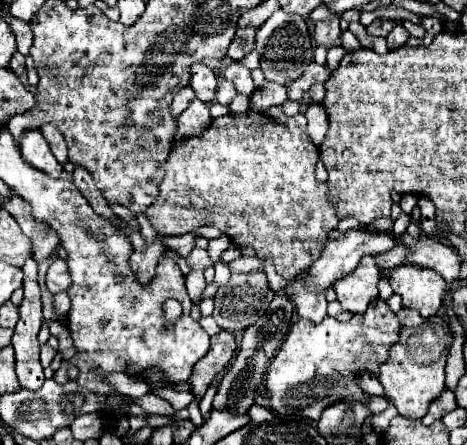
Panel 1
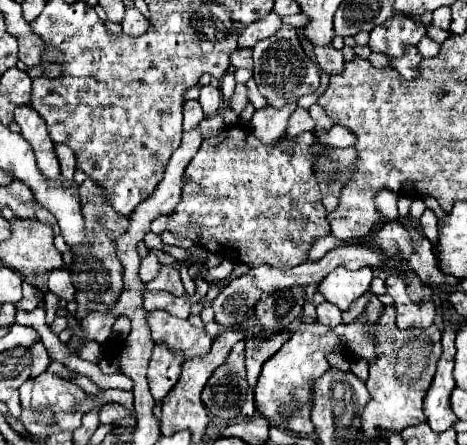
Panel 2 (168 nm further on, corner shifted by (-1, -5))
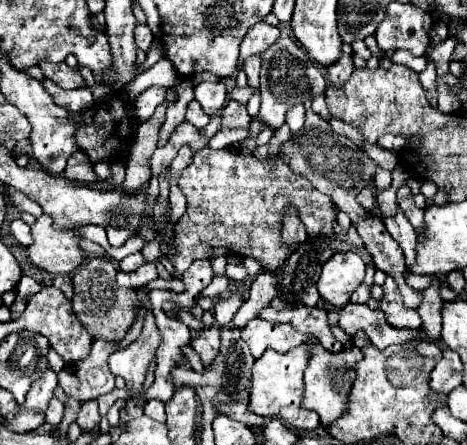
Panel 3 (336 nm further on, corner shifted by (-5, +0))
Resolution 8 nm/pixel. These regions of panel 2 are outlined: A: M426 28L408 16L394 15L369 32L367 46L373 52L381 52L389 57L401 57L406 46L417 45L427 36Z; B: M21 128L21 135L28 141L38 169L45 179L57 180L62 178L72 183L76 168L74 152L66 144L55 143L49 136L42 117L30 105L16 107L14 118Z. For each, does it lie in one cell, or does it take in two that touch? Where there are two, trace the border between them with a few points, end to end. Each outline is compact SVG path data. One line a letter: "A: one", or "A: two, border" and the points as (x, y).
A: one
B: two, border (54, 142), (53, 149), (57, 157), (61, 177)

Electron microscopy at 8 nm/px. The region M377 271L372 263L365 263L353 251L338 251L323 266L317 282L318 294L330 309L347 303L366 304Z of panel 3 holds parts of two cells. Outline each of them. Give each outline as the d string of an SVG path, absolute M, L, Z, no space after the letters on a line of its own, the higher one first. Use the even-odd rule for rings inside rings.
M338 251L323 266L317 282L318 294L330 309L350 302L352 293L364 279L366 265L353 251Z
M372 263L366 265L366 270L364 274L364 279L362 280L361 285L358 285L352 296L350 297L350 302L354 304L366 304L368 299L371 298L370 289L374 284L373 277L377 271L376 266Z

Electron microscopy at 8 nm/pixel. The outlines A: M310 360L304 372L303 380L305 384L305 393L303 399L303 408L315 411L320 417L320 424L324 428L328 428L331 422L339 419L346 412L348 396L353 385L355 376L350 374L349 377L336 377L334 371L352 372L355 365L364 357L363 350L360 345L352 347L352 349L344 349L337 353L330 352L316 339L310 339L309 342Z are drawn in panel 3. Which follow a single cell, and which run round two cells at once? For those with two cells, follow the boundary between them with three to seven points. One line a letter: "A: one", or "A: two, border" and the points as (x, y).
A: one

